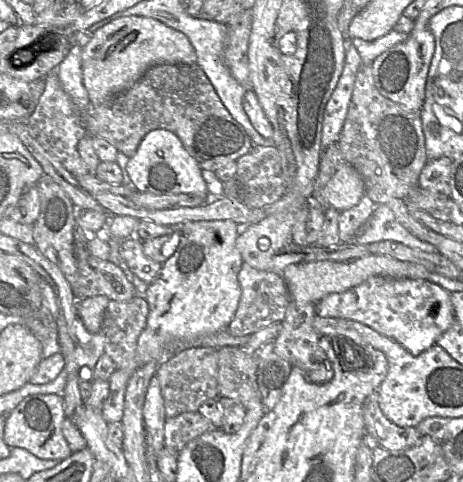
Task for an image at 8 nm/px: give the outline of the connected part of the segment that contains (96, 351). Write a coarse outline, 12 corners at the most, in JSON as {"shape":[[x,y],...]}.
{"shape":[[79,315],[74,321],[75,362],[81,381],[104,355],[102,328],[90,333]]}

